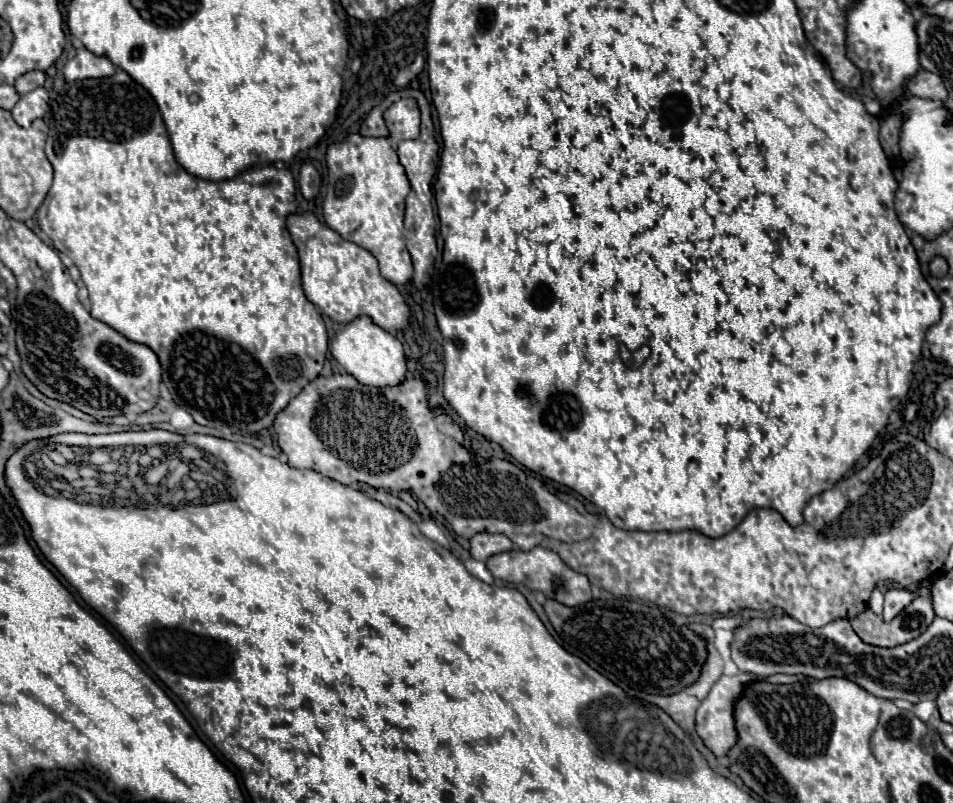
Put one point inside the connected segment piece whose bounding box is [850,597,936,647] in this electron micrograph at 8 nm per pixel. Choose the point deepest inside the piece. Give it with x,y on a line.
912,622

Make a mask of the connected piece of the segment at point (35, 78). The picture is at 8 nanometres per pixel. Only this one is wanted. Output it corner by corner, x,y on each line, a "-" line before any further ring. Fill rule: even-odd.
28,71
28,73
24,73
24,75
20,75
16,79
14,87
16,87
16,91
20,95
24,95
24,93
30,93
32,89
44,85
44,81
46,81
46,73
44,71

